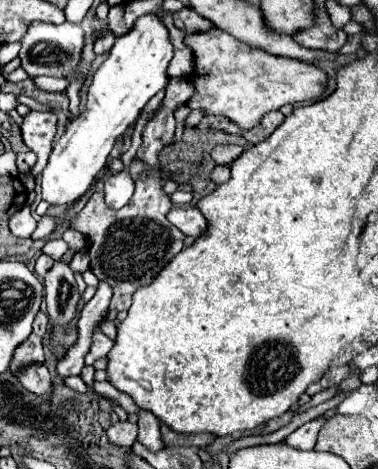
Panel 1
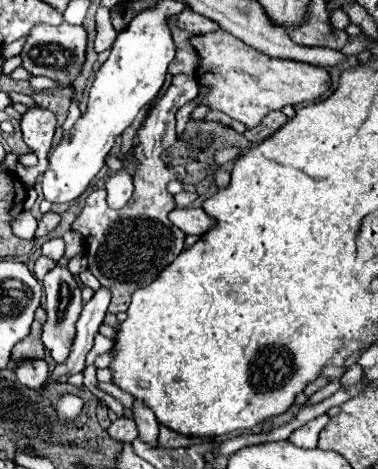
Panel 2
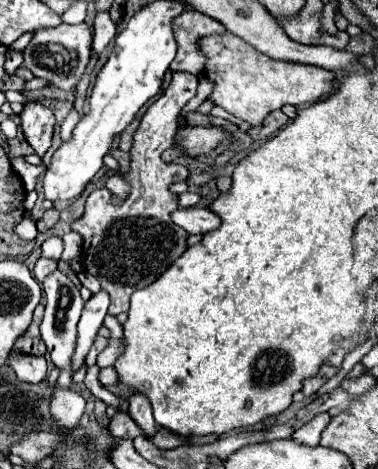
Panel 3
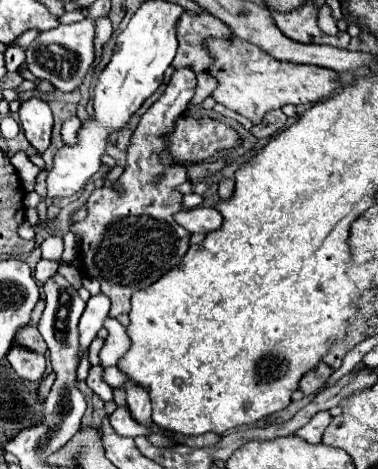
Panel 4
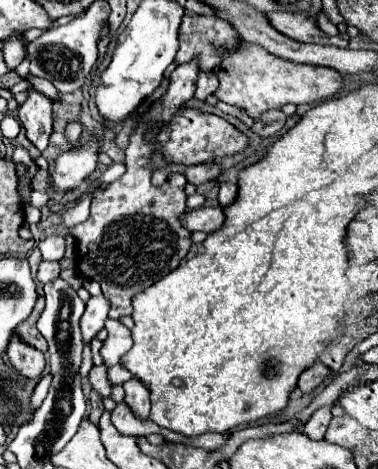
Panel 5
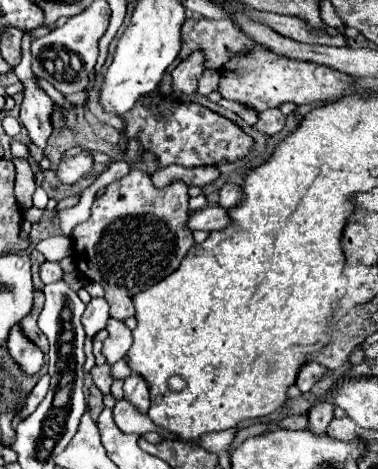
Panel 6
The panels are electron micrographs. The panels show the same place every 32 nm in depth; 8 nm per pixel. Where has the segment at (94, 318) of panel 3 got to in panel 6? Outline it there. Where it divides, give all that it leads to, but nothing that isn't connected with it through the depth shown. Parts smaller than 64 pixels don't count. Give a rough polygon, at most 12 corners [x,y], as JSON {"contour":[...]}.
{"contour":[[92,298],[82,314],[86,338],[106,326],[108,302]]}

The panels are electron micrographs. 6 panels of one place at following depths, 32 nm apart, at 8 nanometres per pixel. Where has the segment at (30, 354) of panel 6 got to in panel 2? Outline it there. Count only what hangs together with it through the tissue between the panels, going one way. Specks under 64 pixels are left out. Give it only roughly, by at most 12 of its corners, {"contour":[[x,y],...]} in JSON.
{"contour":[[44,360],[16,368],[20,384],[42,392],[50,380]]}

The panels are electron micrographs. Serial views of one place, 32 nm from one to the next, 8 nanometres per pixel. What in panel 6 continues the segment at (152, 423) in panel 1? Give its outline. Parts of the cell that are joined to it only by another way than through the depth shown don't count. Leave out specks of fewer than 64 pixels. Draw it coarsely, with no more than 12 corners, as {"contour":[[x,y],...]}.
{"contour":[[132,374],[124,382],[124,398],[148,414],[148,384]]}

